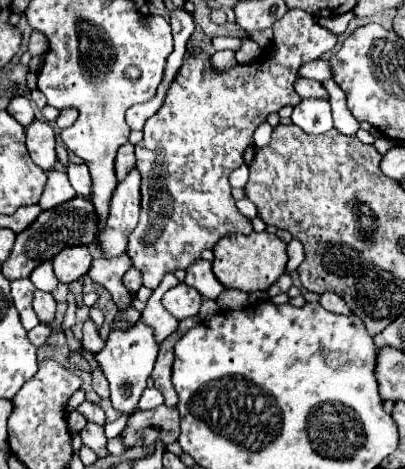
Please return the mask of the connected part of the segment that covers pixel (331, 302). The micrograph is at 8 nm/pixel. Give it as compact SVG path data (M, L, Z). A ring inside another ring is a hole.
M324 292L324 294L320 294L320 304L322 304L324 308L328 308L330 312L338 312L338 314L344 314L344 316L350 316L350 314L352 314L350 308L346 306L346 302L342 300L342 296L338 296L338 294L334 294L334 292Z

